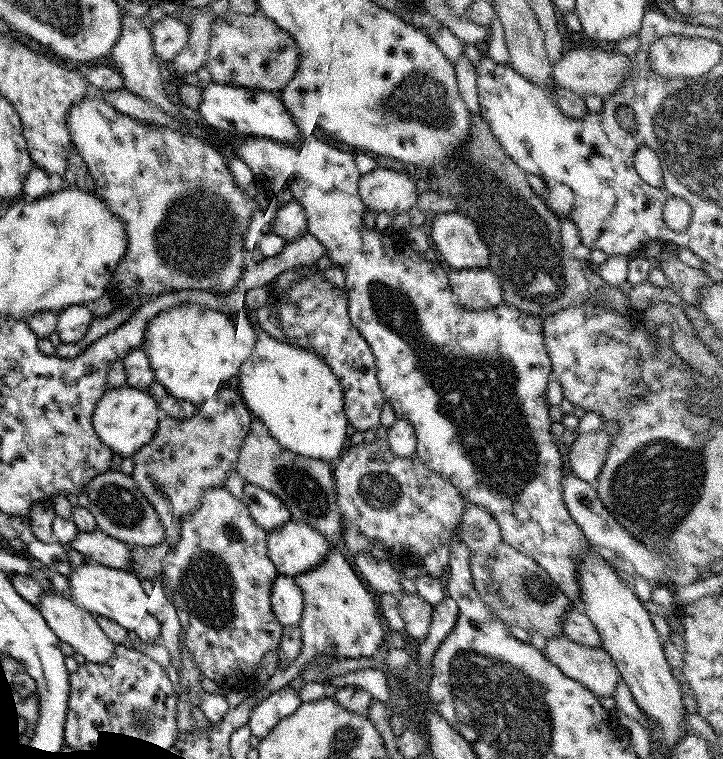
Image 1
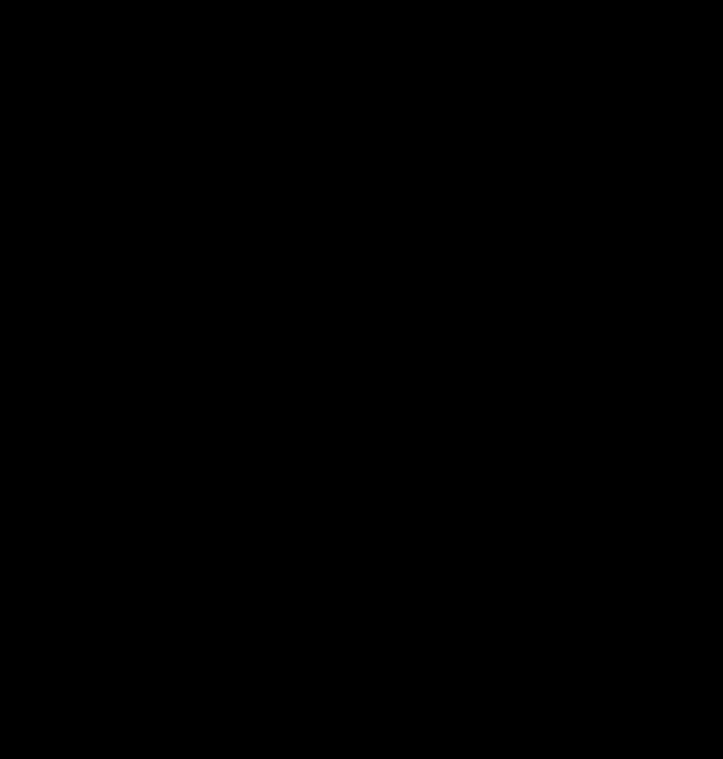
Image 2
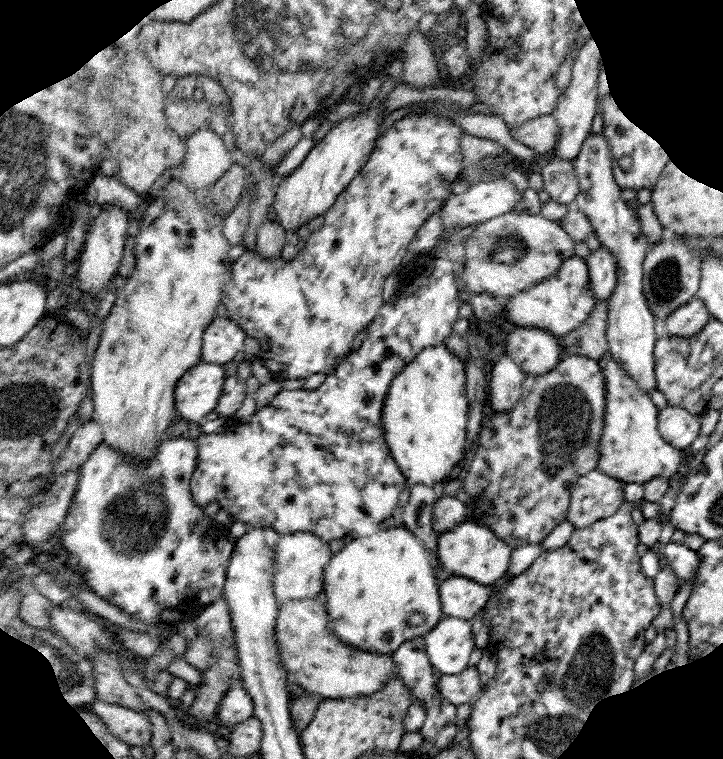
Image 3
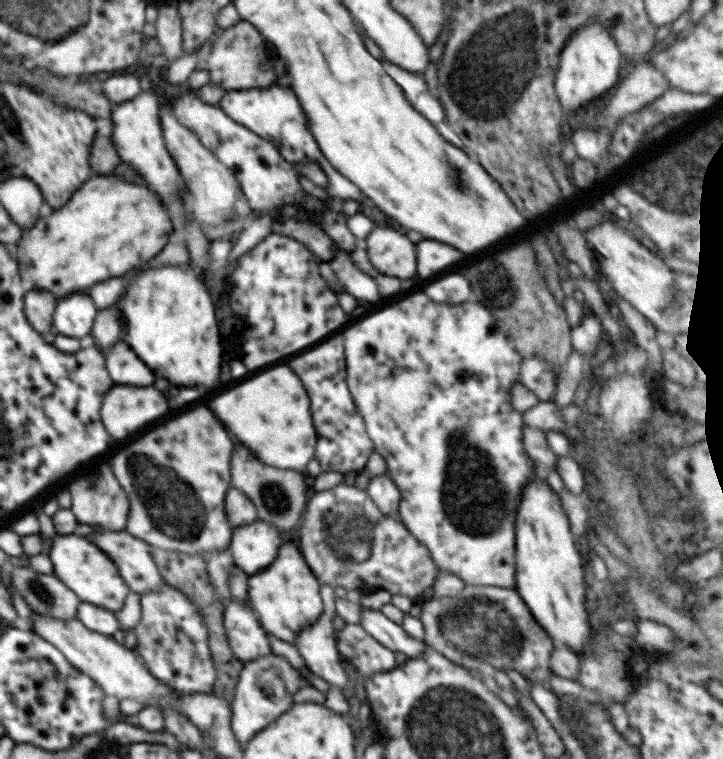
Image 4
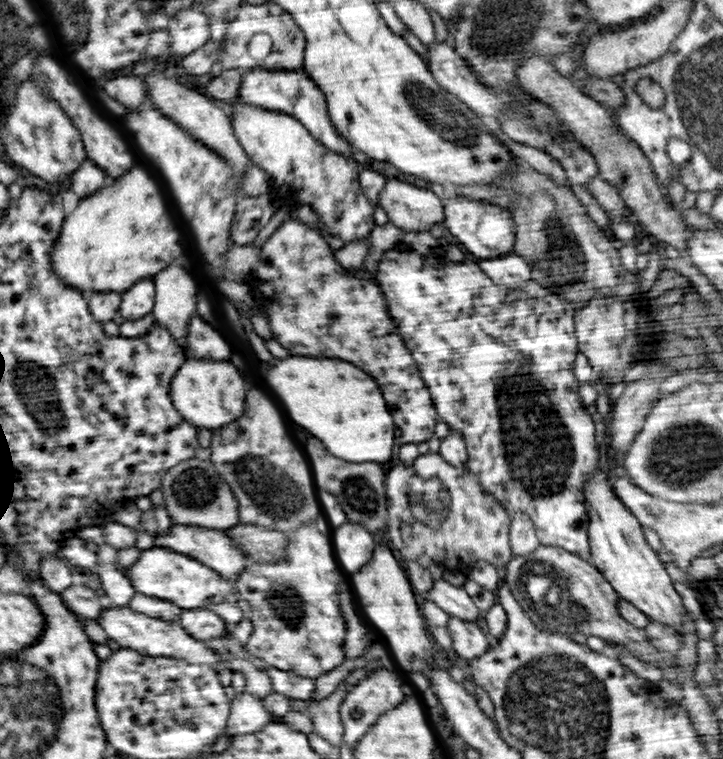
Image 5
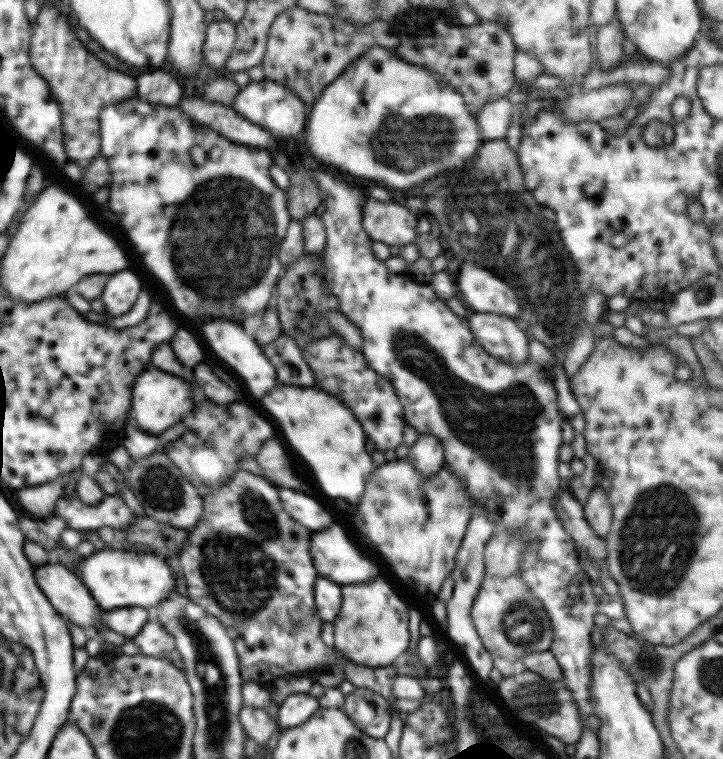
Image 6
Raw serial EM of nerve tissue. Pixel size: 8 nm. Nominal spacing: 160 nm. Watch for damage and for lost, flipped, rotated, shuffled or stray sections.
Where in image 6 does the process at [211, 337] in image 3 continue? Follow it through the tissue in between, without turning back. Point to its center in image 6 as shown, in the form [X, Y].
[500, 335]

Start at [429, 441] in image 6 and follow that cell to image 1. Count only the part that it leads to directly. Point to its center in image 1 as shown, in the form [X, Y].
[401, 437]

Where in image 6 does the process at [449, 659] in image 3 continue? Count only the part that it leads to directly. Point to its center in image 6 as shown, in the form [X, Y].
[122, 290]

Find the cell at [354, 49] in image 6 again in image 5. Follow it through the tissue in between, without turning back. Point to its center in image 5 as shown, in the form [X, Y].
[289, 42]

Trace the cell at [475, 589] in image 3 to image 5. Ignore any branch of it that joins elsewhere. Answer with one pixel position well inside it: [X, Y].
[204, 341]

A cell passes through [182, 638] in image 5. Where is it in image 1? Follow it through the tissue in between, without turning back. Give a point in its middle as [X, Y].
[77, 627]

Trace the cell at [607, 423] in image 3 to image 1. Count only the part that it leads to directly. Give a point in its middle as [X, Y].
[118, 596]

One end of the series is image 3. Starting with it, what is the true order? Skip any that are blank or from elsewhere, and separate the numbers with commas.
3, 4, 5, 1, 6

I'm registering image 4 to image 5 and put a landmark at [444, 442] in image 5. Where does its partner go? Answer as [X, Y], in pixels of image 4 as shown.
[371, 467]

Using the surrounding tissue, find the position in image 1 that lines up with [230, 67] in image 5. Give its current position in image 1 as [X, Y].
[206, 74]

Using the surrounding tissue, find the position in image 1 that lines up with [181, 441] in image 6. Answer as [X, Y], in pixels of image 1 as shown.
[143, 466]

